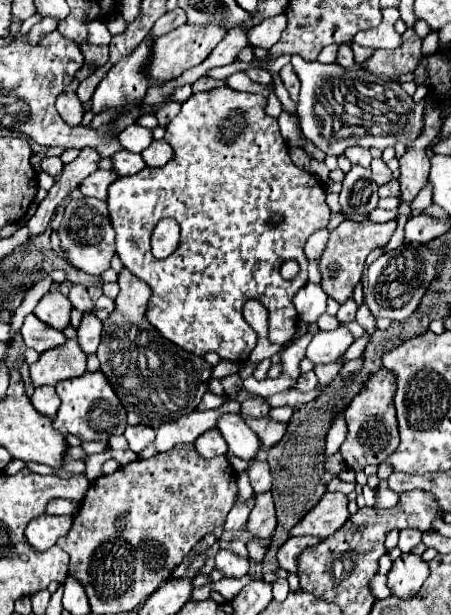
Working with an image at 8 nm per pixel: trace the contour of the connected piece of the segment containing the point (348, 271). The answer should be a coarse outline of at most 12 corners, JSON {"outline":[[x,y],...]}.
{"outline":[[343,221],[319,259],[321,287],[343,303],[371,249],[397,221]]}

